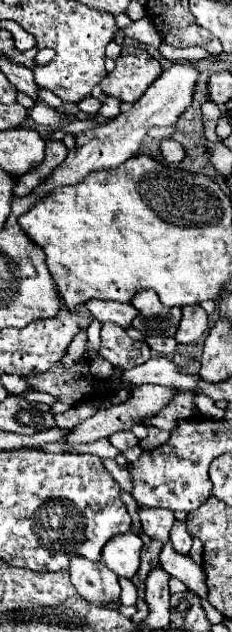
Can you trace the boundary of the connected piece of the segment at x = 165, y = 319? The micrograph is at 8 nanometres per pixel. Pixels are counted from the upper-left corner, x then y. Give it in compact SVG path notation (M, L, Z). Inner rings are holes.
M144 290L138 292L134 296L134 306L140 310L140 316L134 320L134 328L140 330L146 336L174 336L182 318L182 310L180 308L166 308L158 296L154 294L154 290Z

